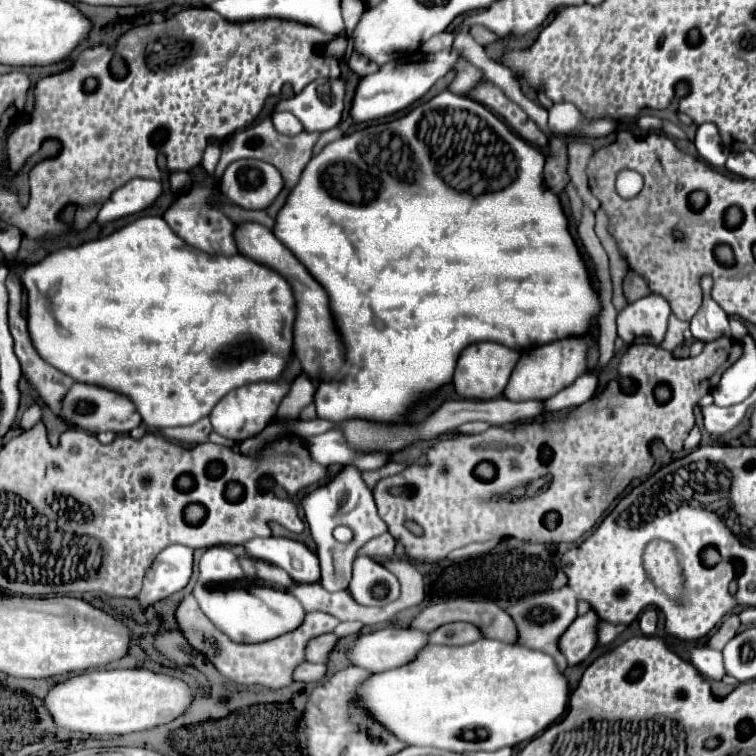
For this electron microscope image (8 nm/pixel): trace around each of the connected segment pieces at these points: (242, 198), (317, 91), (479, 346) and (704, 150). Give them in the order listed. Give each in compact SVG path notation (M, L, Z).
M240 159L228 165L220 179L220 191L244 209L266 209L282 191L280 171L260 159Z
M316 79L302 93L280 101L274 111L294 113L306 131L328 131L342 121L344 79Z
M484 341L484 343L474 343L470 347L466 347L458 359L456 371L454 371L454 389L460 397L464 399L494 399L500 397L508 377L514 369L514 365L518 363L520 353L500 345L500 343L492 343L492 341Z
M704 123L698 127L694 145L703 161L716 169L724 168L730 151L724 149L718 127L714 123Z

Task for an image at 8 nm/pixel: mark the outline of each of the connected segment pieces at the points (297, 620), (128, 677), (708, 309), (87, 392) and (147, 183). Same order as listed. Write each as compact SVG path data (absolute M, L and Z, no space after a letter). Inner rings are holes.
M250 587L250 589L196 589L194 591L200 609L206 617L224 631L236 643L262 643L276 639L288 631L294 631L304 621L304 607L300 601L284 591L276 591L272 587Z
M98 669L92 673L74 675L54 685L46 695L46 707L56 725L70 731L82 731L88 735L124 735L134 731L146 731L158 725L166 725L184 715L194 699L192 689L182 679L156 673L150 669ZM106 701L106 709L104 709Z
M710 297L704 299L700 311L690 319L690 331L698 341L714 341L720 335L730 335L728 315L724 309Z
M74 383L72 385L72 389L64 397L64 417L70 423L74 423L74 425L78 425L94 435L98 435L102 431L128 433L142 423L134 403L130 403L130 399L126 395L120 395L116 391L108 391L106 387L88 385L88 383Z
M132 179L124 187L120 187L112 193L112 197L98 211L96 221L108 223L108 221L122 219L126 215L140 213L140 211L148 209L160 195L162 195L162 183L160 181Z

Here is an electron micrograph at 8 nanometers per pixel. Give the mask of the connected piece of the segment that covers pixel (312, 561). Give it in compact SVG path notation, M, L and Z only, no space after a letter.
M256 537L244 543L248 555L282 567L296 583L316 583L321 578L318 555L304 543L288 537Z

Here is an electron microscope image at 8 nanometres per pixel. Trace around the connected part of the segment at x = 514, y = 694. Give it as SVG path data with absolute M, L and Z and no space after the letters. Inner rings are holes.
M480 639L470 645L428 645L418 657L398 669L374 673L358 687L360 703L408 745L436 747L456 753L498 751L532 739L552 725L568 707L570 687L564 673L550 655L528 647Z

